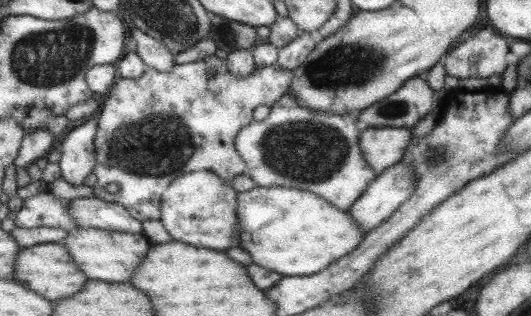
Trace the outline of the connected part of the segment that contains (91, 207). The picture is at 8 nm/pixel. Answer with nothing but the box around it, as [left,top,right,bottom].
[71,196,146,234]

